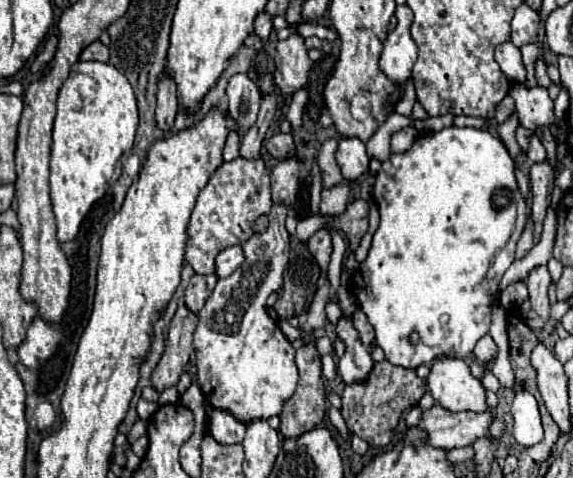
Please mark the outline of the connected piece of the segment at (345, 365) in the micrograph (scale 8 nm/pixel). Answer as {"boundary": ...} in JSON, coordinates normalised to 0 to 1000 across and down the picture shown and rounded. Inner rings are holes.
{"boundary":[[[595,661],[585,686],[588,686],[588,703],[602,720],[602,741],[592,749],[588,778],[595,782],[602,803],[637,795],[651,770],[651,749],[640,724],[630,715],[627,695],[616,682],[616,665]]]}

